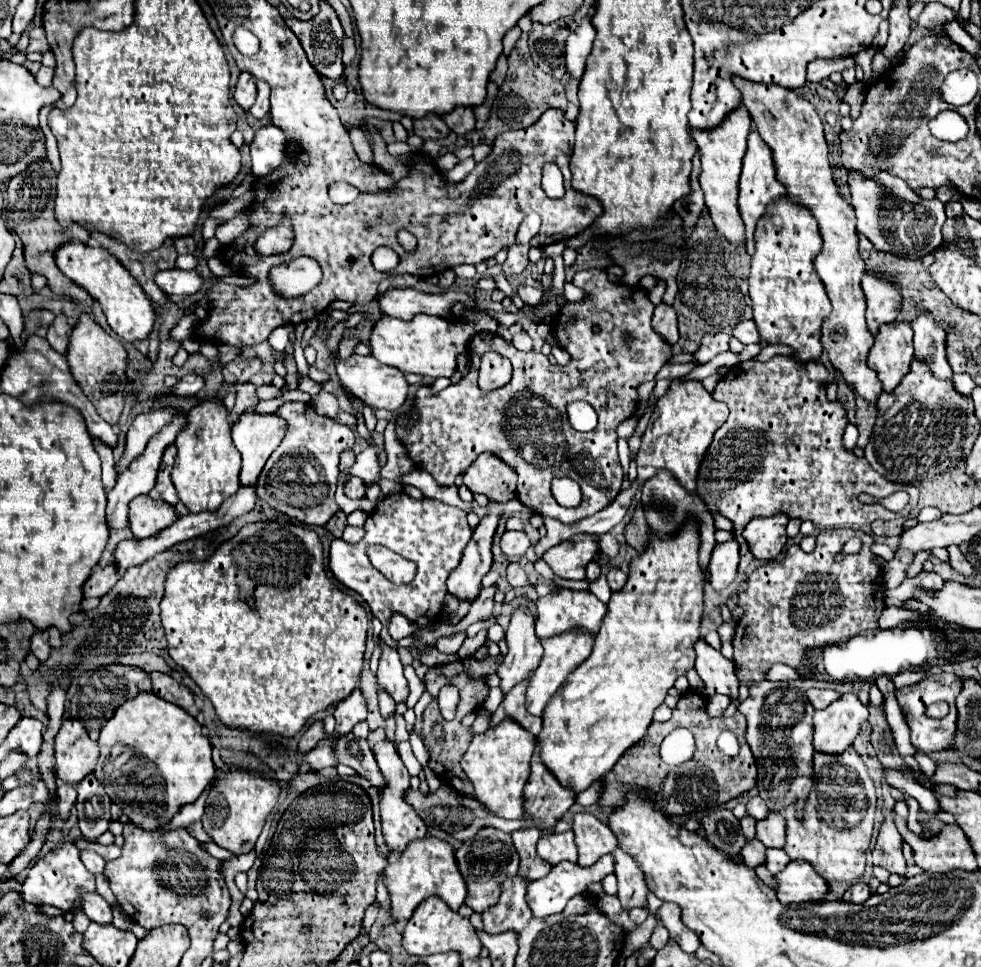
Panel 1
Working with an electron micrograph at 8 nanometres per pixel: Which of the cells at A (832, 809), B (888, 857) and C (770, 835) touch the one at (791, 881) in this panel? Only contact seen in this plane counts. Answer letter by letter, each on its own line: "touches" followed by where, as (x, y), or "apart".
A: touches (813, 868)
B: apart
C: apart

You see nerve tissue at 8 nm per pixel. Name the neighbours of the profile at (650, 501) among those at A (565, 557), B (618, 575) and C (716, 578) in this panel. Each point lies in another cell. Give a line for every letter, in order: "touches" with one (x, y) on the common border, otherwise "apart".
A: apart
B: apart
C: touches (710, 556)

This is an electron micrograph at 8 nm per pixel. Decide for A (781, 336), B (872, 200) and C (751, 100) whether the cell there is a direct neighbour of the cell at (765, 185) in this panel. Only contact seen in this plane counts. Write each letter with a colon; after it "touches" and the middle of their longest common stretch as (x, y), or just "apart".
A: touches (761, 218)
B: apart
C: touches (773, 159)

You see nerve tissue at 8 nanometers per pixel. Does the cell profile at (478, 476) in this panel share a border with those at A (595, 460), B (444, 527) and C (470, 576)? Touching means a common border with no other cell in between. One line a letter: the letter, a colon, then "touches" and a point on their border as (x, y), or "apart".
A: touches (499, 459)
B: apart
C: touches (502, 502)

